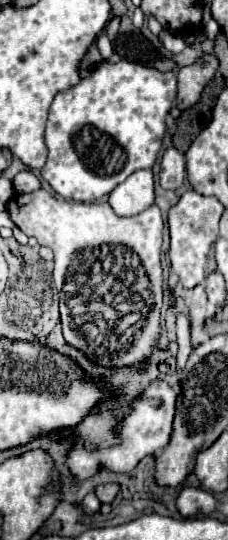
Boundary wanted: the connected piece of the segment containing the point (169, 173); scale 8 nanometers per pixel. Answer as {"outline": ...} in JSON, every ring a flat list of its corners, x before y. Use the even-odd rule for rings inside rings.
{"outline":[[168,147,162,155,162,171,160,171,160,185,164,189,178,189,182,185,182,181,186,179,186,161,184,155,174,149]]}

